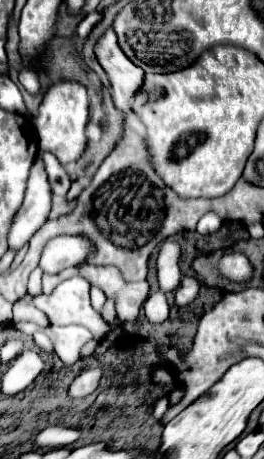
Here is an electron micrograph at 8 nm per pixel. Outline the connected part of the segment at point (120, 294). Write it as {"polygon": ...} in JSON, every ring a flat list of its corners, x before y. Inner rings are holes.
{"polygon":[[85,264,85,280,99,286,109,300,115,302,121,322,137,324,139,310,149,294,149,282,129,284,115,266,91,266]]}

